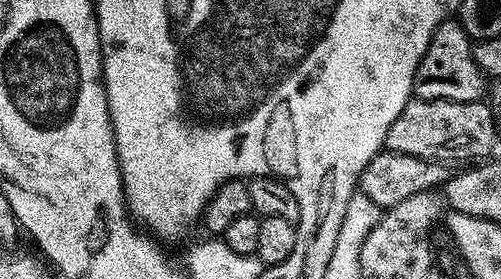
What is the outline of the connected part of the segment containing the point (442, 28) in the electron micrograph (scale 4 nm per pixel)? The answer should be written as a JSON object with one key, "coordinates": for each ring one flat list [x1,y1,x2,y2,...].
{"coordinates":[[448,19,435,28,429,47,415,72,413,93,421,101,478,101,484,96,485,78,471,50,473,41,458,20]]}

